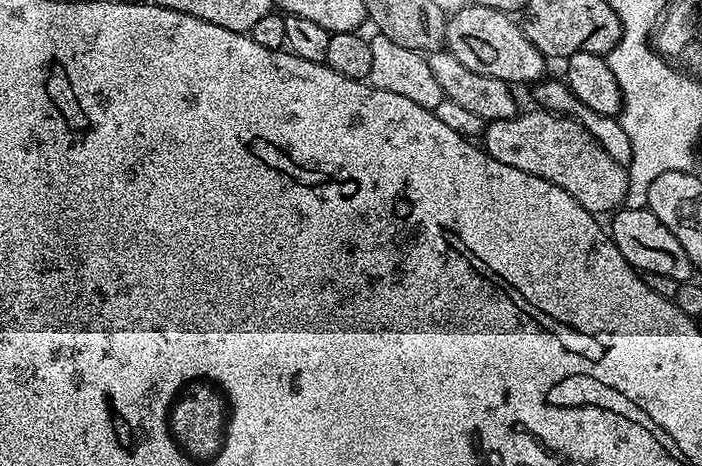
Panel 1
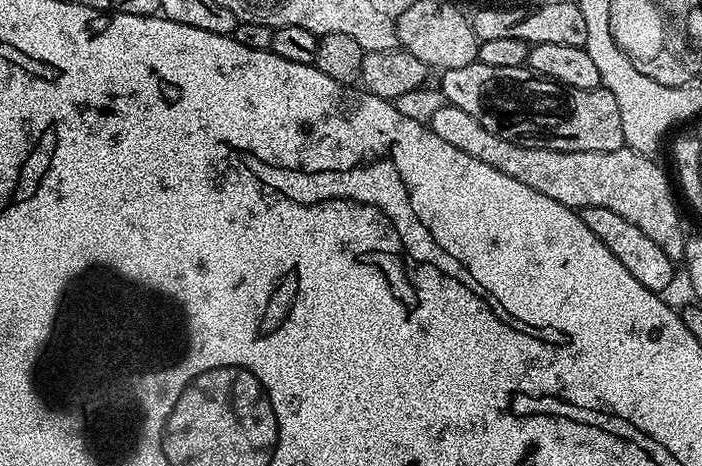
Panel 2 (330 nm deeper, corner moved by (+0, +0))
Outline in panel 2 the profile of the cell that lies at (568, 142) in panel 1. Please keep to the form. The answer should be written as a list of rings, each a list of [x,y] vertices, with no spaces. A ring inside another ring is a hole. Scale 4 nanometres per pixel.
[[[447,102],[442,106],[442,110],[438,110],[438,114],[434,114],[430,127],[434,134],[438,134],[438,138],[442,138],[442,142],[462,150],[462,154],[470,154],[470,158],[478,158],[478,162],[486,162],[486,166],[494,166],[494,170],[502,170],[502,174],[510,174],[510,178],[518,178],[518,182],[538,190],[538,194],[546,194],[546,198],[554,198],[554,202],[562,202],[568,208],[577,210],[602,206],[606,210],[614,210],[614,214],[622,214],[626,222],[634,222],[634,226],[638,226],[642,234],[646,234],[654,243],[662,246],[662,250],[666,250],[666,254],[673,262],[683,261],[686,231],[684,232],[684,224],[680,221],[677,197],[674,195],[669,173],[667,176],[652,161],[651,155],[636,152],[627,146],[609,152],[563,152],[549,148],[518,146],[514,142],[506,142],[506,138],[498,138],[498,134],[486,130],[482,122],[470,118],[466,110],[458,110],[458,106]]]

